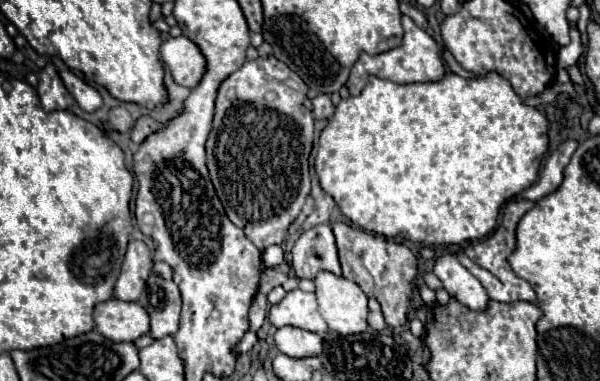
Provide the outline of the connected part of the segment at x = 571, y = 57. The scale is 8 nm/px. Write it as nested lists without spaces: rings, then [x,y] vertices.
[[[570,26],[570,43],[568,46],[561,47],[558,52],[558,68],[566,69],[576,65],[580,56],[583,54],[581,37],[577,27]]]

